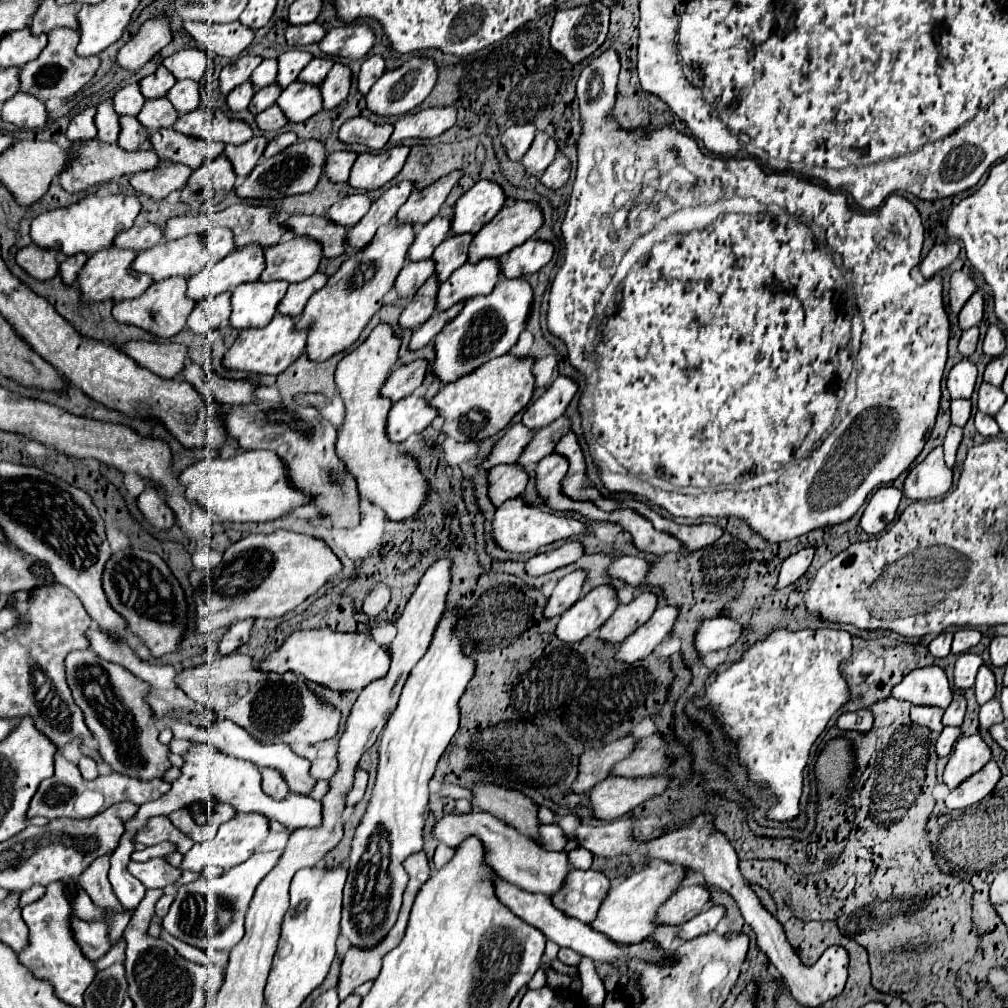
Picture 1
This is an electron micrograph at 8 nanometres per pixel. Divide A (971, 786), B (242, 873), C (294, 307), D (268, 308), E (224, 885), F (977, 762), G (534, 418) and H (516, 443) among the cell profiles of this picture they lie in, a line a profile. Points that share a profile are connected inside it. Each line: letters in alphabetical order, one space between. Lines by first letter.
A
B E
C
D
F
G
H

